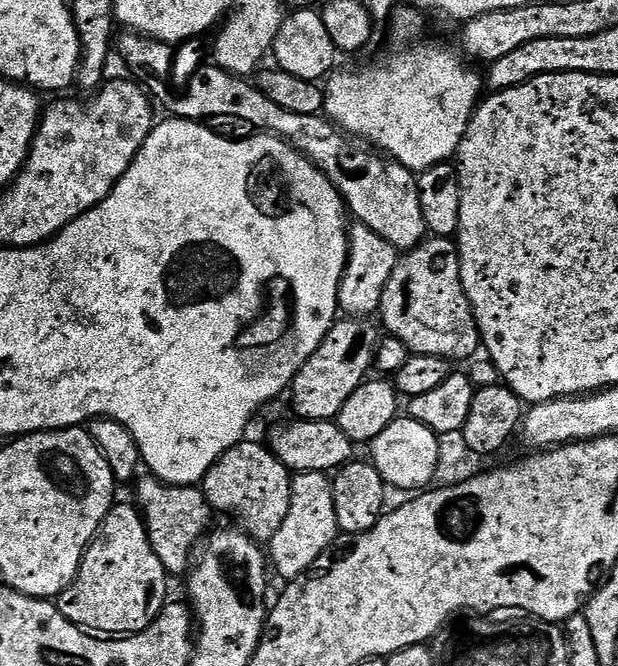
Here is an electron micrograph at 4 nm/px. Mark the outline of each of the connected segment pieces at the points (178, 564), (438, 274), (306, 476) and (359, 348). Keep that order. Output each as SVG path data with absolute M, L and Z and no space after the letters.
M151 474L141 475L135 481L135 486L134 504L140 515L144 517L150 546L154 550L154 554L158 554L158 562L162 562L169 577L176 578L180 575L183 577L189 571L194 549L205 539L206 533L213 527L214 512L208 506L203 487L163 484Z
M442 236L426 238L417 248L410 249L397 259L394 274L390 274L390 282L386 282L386 290L382 290L378 320L383 331L387 335L398 338L398 342L405 344L409 353L414 356L430 354L441 356L449 362L457 362L456 360L468 362L481 351L480 331L470 302L466 298L466 290L462 286L460 250L455 239Z
M298 472L292 478L292 497L286 522L270 541L270 564L284 582L291 582L307 573L308 568L332 543L340 532L334 514L332 480L322 472Z
M368 318L337 319L318 350L310 354L290 385L292 408L299 419L335 421L342 406L346 406L346 398L369 379L376 363L376 347L382 339L381 329L372 323Z

